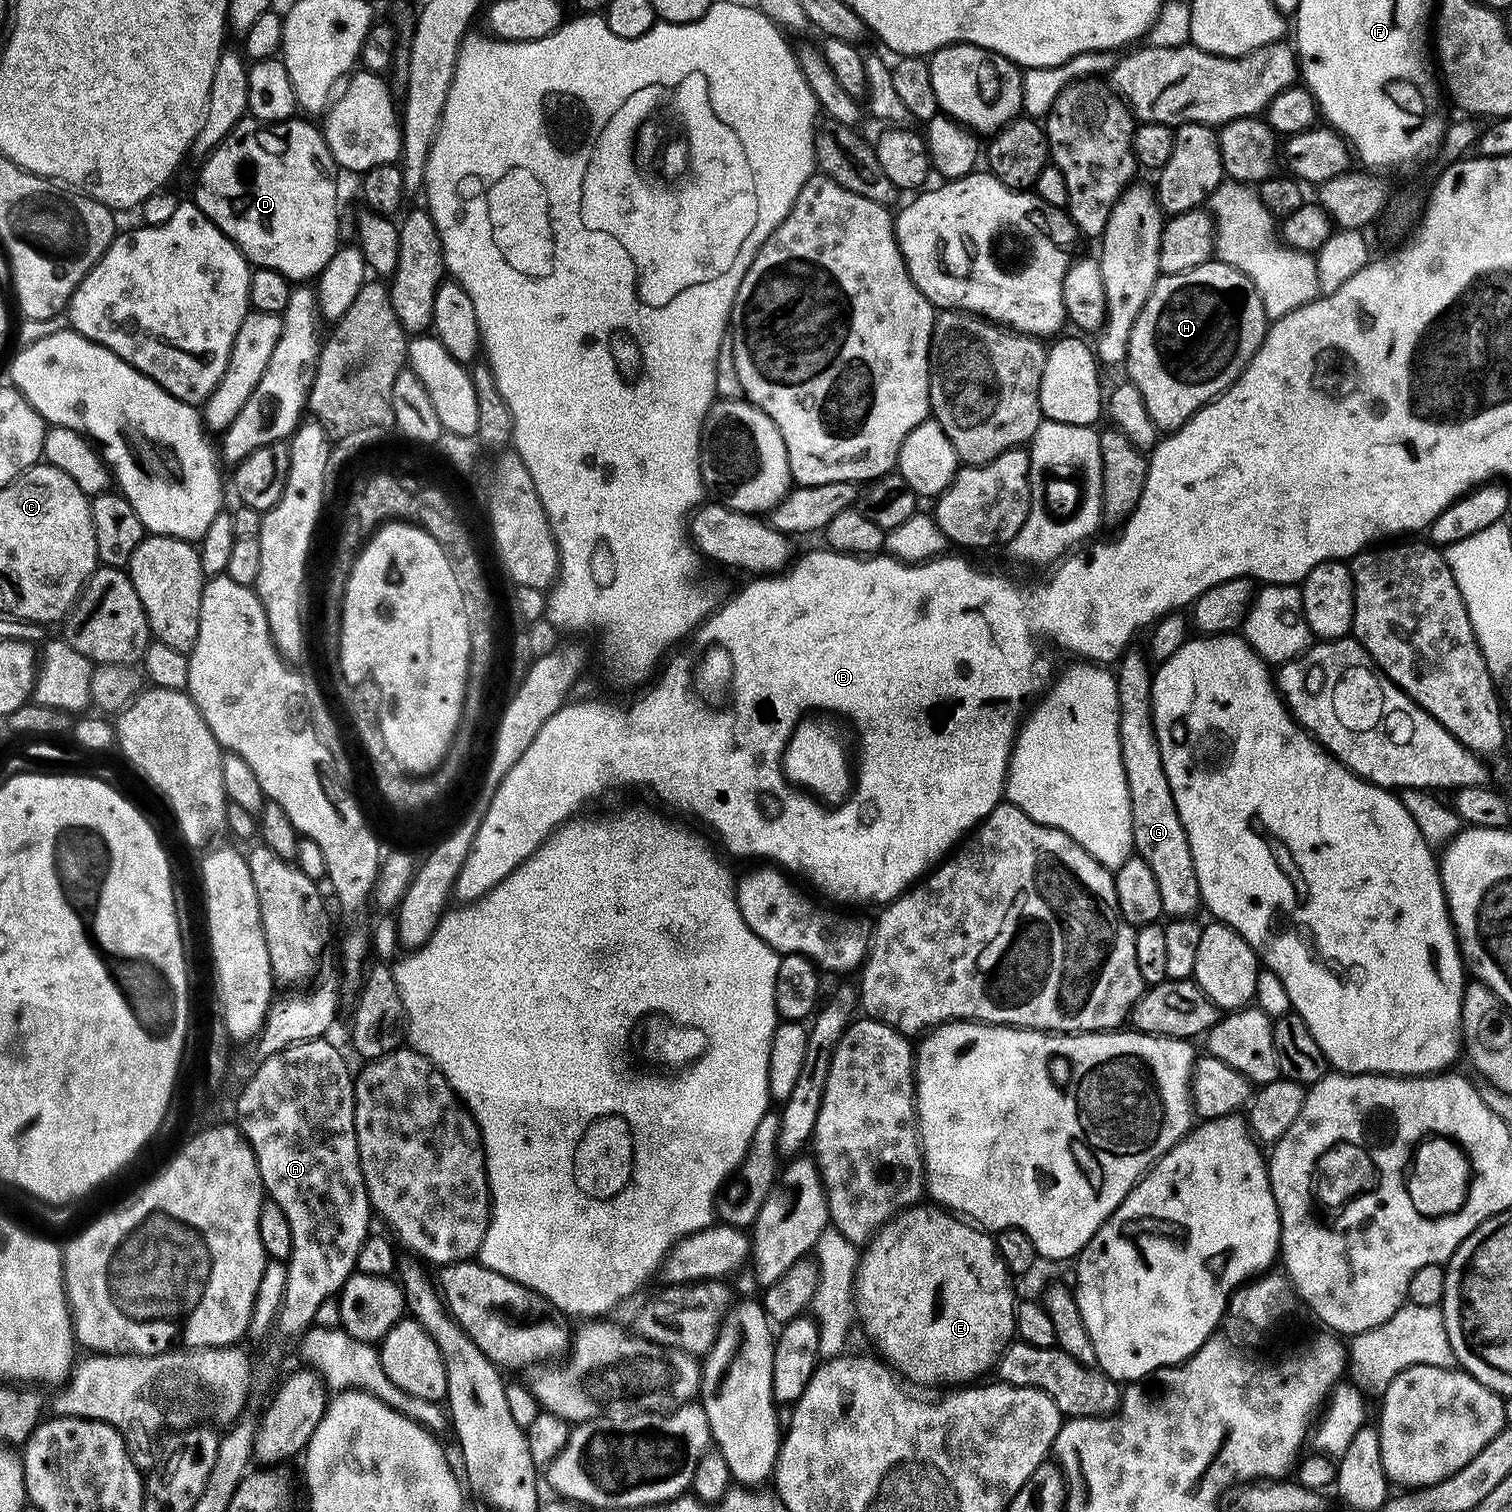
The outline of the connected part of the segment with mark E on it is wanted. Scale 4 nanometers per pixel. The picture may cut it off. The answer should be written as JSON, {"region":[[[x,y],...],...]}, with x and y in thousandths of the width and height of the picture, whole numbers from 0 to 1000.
{"region":[[[614,796],[593,801],[571,823],[566,837],[565,870],[579,888],[579,894],[602,915],[640,917],[647,913],[646,912],[650,907],[658,905],[659,900],[672,884],[671,845],[663,835],[658,819],[650,812]]]}

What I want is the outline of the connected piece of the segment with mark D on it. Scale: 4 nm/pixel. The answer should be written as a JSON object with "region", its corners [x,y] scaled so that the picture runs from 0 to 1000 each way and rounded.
{"region":[[[166,78],[158,79],[152,86],[152,89],[149,89],[149,91],[147,91],[145,97],[133,108],[135,109],[133,110],[132,117],[130,119],[130,130],[128,130],[128,134],[134,139],[134,142],[136,142],[136,144],[139,144],[139,147],[142,147],[142,149],[144,149],[147,155],[149,155],[149,157],[152,157],[158,163],[159,167],[164,173],[171,177],[184,179],[184,181],[187,181],[191,187],[204,187],[206,183],[206,185],[211,183],[213,178],[217,175],[222,167],[224,163],[222,155],[225,153],[225,143],[222,141],[222,122],[217,117],[216,112],[212,109],[214,106],[218,105],[216,94],[214,93],[214,87],[210,83],[208,85],[208,83],[198,79],[194,78],[179,83]]]}

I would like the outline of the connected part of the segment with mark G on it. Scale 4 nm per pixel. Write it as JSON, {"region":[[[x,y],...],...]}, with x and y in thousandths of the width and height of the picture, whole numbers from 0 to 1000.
{"region":[[[744,431],[737,442],[741,470],[739,491],[749,544],[749,560],[751,565],[757,568],[763,577],[763,583],[766,583],[766,589],[769,591],[770,603],[776,603],[774,605],[778,607],[786,607],[790,601],[794,600],[792,581],[790,578],[790,569],[787,567],[784,549],[782,546],[782,541],[779,541],[776,526],[774,525],[774,517],[771,517],[771,509],[769,507],[769,499],[762,477],[763,442],[756,431],[749,431]]]}

